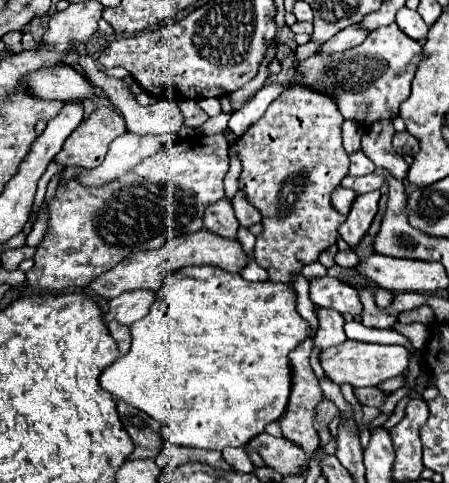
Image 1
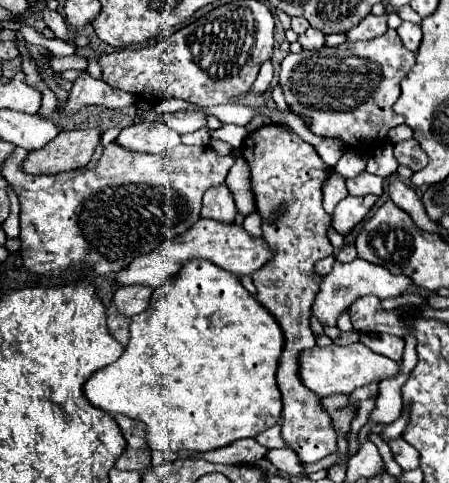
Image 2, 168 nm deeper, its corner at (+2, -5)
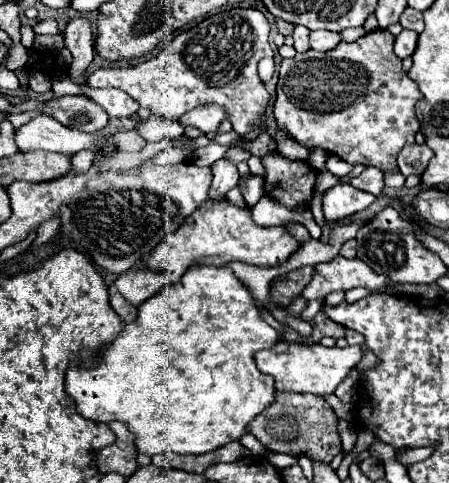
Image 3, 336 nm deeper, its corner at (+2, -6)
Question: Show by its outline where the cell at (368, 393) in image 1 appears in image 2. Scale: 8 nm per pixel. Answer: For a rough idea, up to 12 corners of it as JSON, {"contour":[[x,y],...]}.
{"contour":[[348,395],[322,397],[334,431],[344,437],[356,415]]}

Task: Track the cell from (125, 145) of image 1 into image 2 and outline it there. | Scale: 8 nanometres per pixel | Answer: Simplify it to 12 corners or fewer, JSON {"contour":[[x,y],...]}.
{"contour":[[160,121],[122,129],[116,143],[140,153],[166,153],[180,135]]}

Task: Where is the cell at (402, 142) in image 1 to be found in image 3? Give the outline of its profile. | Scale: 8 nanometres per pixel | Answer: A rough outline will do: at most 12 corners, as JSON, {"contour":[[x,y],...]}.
{"contour":[[406,144],[398,154],[404,176],[422,174],[432,150],[426,144]]}

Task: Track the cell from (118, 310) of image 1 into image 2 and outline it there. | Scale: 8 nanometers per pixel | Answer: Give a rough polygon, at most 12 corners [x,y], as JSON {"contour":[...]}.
{"contour":[[124,285],[114,305],[126,317],[148,307],[152,289]]}

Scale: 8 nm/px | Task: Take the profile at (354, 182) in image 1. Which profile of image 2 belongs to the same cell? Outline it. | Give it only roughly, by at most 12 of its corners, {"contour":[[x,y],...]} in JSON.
{"contour":[[364,171],[346,179],[350,195],[382,195],[384,179]]}

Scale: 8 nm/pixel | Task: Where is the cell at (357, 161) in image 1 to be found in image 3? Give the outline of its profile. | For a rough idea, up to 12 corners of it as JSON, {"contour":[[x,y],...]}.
{"contour":[[330,156],[326,168],[342,178],[352,172],[352,166],[336,156]]}

